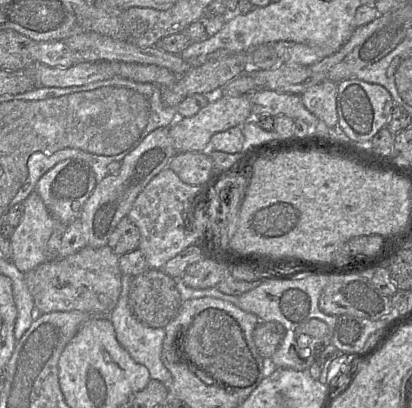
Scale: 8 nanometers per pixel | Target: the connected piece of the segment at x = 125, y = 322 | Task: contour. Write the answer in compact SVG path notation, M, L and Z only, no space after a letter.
M123 274L122 290L118 299L117 306L110 313L109 320L114 326L116 338L123 348L137 363L145 366L151 380L158 380L167 386L171 384L172 375L162 362L162 346L165 338L164 328L152 328L141 323L132 313L129 306L129 291L132 278Z

